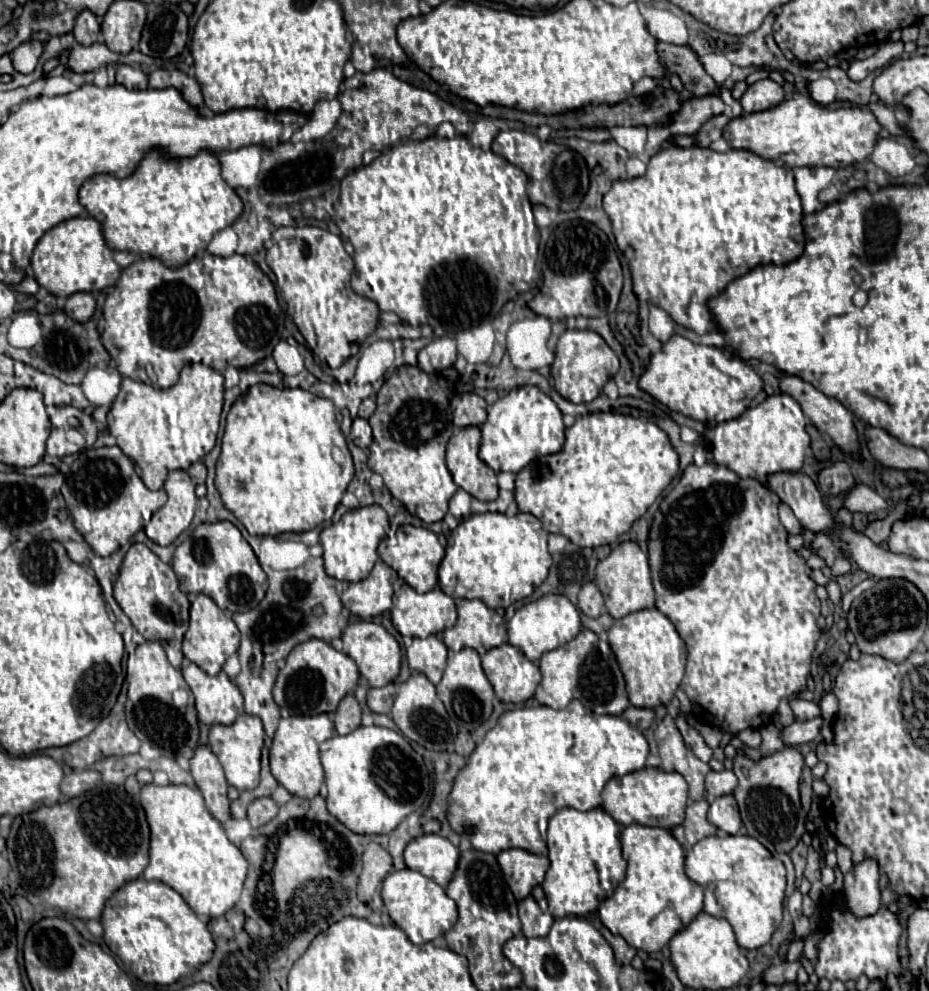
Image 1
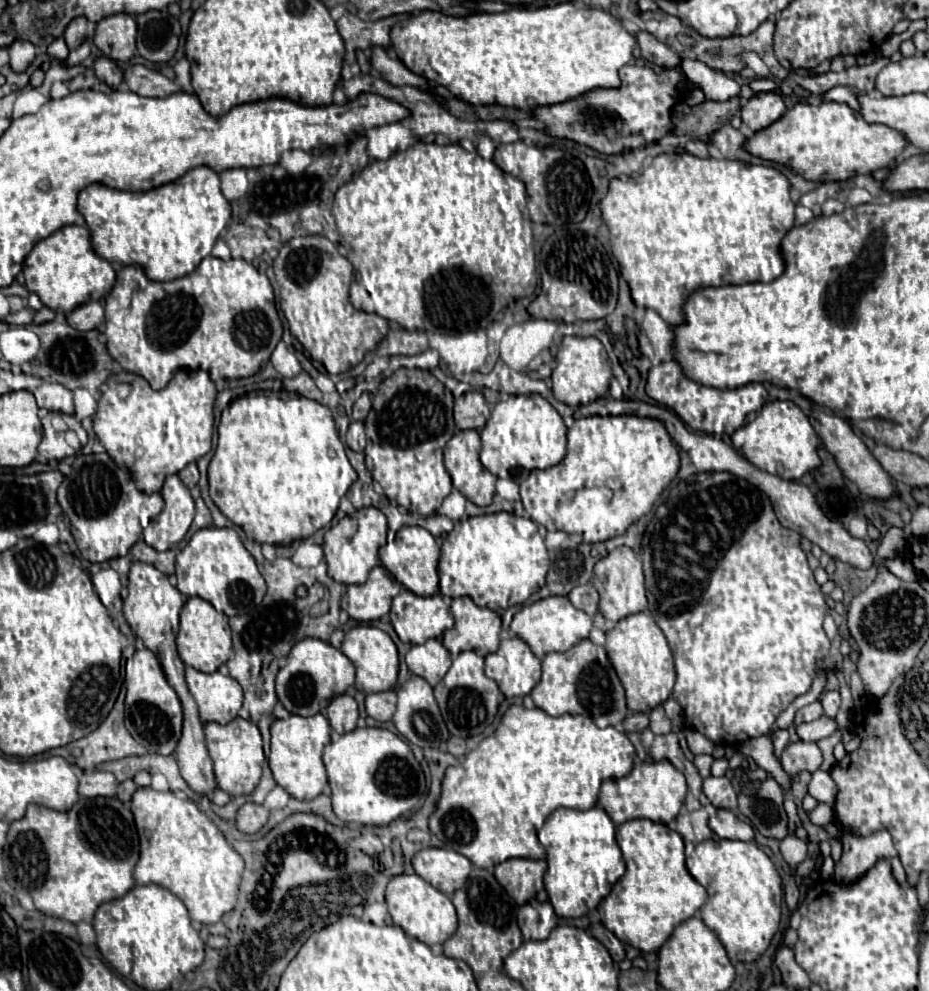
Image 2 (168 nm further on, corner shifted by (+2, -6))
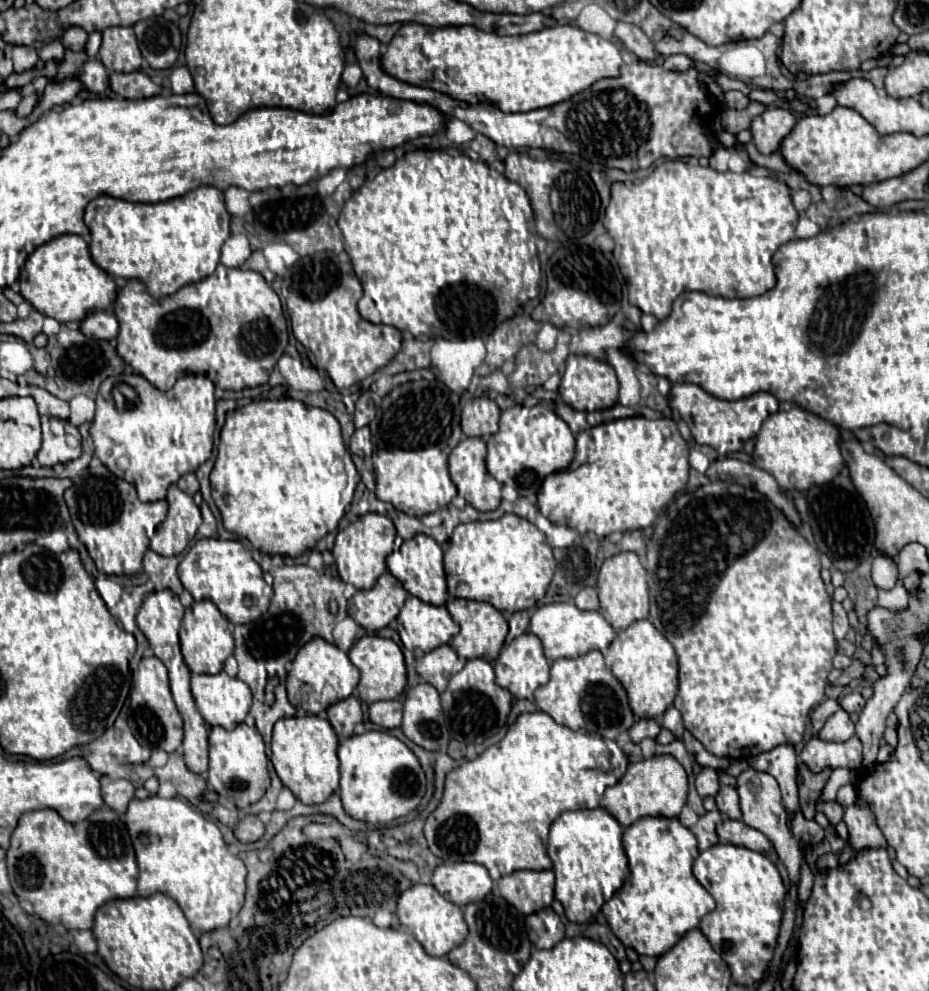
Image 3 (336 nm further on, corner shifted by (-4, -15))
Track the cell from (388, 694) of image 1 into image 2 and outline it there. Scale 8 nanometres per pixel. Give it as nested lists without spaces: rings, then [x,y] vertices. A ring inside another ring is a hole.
[[[393,690],[387,692],[377,692],[377,694],[369,694],[365,698],[365,708],[367,714],[379,722],[387,722],[391,720],[393,712],[395,712],[395,704],[397,704],[397,696]]]

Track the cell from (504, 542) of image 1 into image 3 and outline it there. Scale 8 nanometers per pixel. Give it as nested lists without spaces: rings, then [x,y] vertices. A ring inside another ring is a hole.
[[[505,513],[495,521],[471,521],[457,525],[451,535],[449,549],[445,551],[445,575],[447,575],[449,595],[485,601],[497,607],[499,611],[509,611],[509,613],[535,607],[535,603],[543,599],[551,583],[553,571],[555,571],[555,559],[551,547],[547,545],[545,535],[531,521],[513,513]]]

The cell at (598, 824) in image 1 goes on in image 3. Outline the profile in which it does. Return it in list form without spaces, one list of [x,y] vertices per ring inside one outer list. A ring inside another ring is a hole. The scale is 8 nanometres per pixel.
[[[601,807],[563,811],[553,821],[547,853],[551,857],[553,873],[557,877],[555,899],[563,903],[569,921],[585,923],[593,919],[609,897],[623,885],[629,867],[621,835],[623,827],[617,823],[617,819],[613,819],[613,815],[609,815],[609,811]]]

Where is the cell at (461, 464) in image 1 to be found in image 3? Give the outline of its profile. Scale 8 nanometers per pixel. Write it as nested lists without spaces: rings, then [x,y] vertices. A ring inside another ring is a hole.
[[[465,437],[448,457],[451,481],[477,511],[491,511],[501,503],[501,483],[489,475],[485,455],[487,449],[481,437]]]

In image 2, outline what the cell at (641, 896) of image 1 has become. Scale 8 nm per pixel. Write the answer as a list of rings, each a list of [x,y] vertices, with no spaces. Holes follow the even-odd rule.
[[[629,820],[617,828],[617,844],[627,870],[601,902],[601,922],[623,944],[641,952],[657,952],[675,928],[693,918],[707,900],[705,888],[685,868],[683,840],[665,824],[651,820]]]

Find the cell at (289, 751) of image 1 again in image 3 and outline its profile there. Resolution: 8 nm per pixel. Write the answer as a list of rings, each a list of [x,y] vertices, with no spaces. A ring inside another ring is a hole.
[[[319,715],[285,717],[273,727],[271,761],[285,787],[307,805],[323,803],[339,787],[339,759],[337,759],[337,735],[331,723]]]

